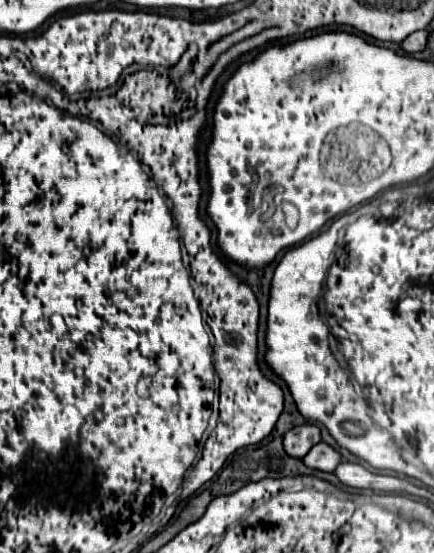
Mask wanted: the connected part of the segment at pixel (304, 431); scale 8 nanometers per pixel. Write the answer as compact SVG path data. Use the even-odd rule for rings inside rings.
M303 424L285 432L283 448L289 456L303 458L311 450L311 446L315 446L319 440L321 440L319 428L315 424Z

